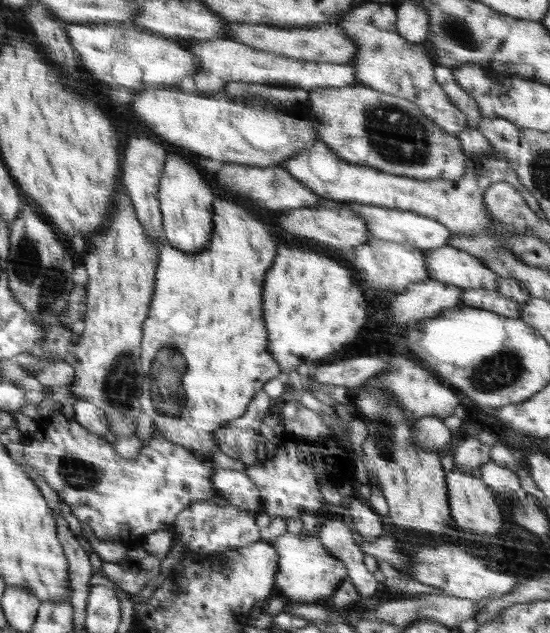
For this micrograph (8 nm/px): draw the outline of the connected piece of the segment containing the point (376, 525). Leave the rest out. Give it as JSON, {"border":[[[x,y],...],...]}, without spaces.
{"border":[[[360,495],[352,496],[348,501],[348,514],[354,522],[354,528],[358,530],[364,539],[374,541],[382,535],[382,525],[385,522],[370,504]]]}

